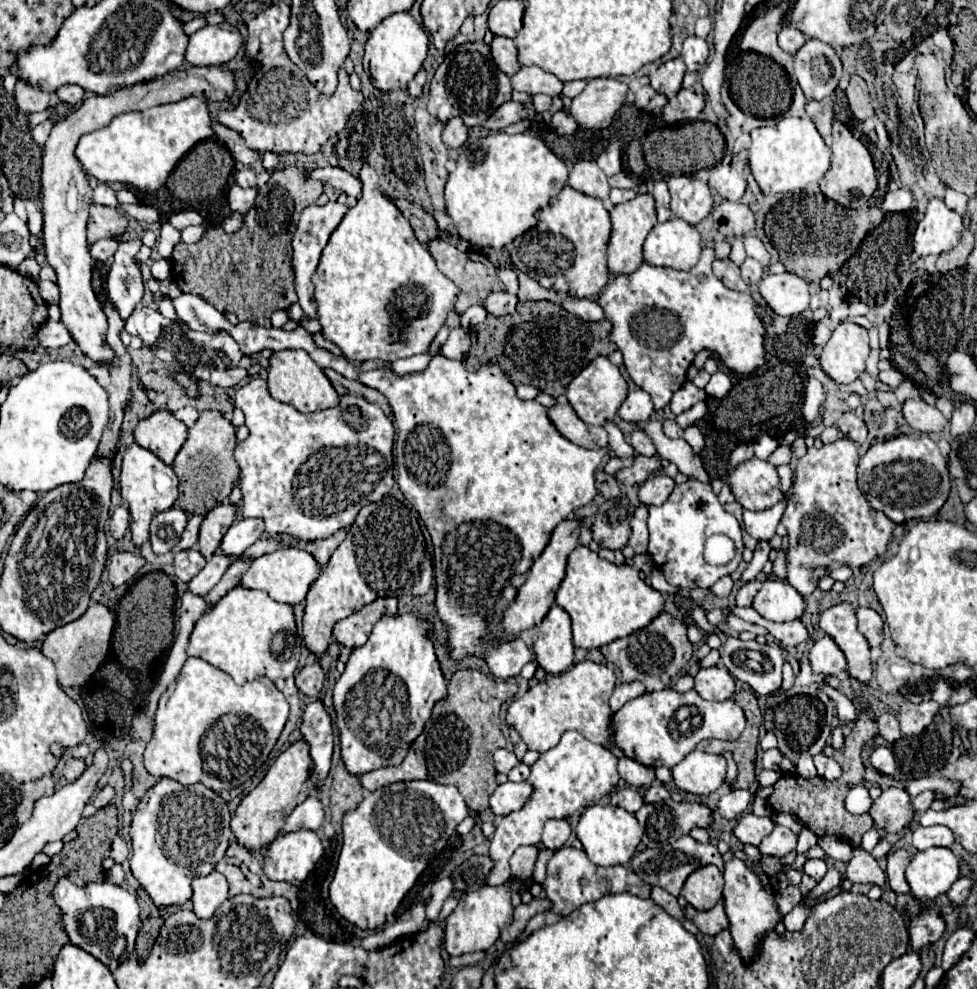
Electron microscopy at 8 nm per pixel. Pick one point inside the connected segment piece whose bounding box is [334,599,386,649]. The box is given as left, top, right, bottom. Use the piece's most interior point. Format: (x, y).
(353, 631)

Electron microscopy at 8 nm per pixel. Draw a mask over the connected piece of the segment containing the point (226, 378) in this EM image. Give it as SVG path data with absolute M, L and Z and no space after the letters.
M234 367L234 369L226 369L226 371L218 371L218 369L210 369L210 385L228 389L228 387L236 387L244 377L246 377L246 369L242 367Z

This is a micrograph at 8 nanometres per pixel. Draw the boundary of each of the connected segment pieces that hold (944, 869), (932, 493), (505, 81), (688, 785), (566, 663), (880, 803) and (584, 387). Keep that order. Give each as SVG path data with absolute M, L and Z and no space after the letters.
M946 847L918 851L906 867L910 891L922 901L932 901L934 897L946 893L958 877L958 859Z
M914 433L874 443L860 459L858 487L874 509L900 525L910 519L936 515L948 499L950 477L946 459L942 457L936 441L932 441L926 433Z
M464 43L450 51L444 63L436 69L430 83L428 113L438 117L442 123L448 123L452 117L462 117L466 127L476 127L510 99L510 77L496 67L490 47L486 43Z
M692 751L672 767L672 777L676 787L686 793L710 795L724 783L726 761L722 755Z
M552 605L544 621L534 629L534 653L538 665L552 675L564 673L574 663L574 645L572 645L572 629L568 613Z
M896 787L882 791L882 795L874 799L868 813L874 819L876 827L888 833L900 833L914 817L912 799L904 789L896 789Z
M596 357L592 363L588 363L588 367L584 367L566 389L570 405L574 407L578 417L588 425L604 425L606 421L614 421L616 411L626 399L626 395L628 395L628 385L620 375L618 367L614 367L608 361L608 357Z

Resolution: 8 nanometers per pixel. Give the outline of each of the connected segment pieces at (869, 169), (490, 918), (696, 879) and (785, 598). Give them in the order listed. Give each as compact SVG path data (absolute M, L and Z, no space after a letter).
M834 121L832 137L834 137L834 141L832 141L832 165L830 165L828 173L824 175L824 179L820 181L820 189L828 199L832 199L836 203L850 207L850 209L860 209L872 197L872 193L878 187L872 157L870 157L868 149L850 133L850 129L838 121Z
M508 883L498 887L482 887L474 893L462 895L458 901L458 907L452 911L452 915L446 919L444 931L444 947L448 955L464 955L464 953L476 953L490 949L498 937L500 931L512 923L512 889Z
M716 865L700 867L700 871L694 871L688 877L688 883L684 883L682 897L698 911L710 911L720 899L722 899L722 871Z
M768 579L758 595L754 597L752 607L768 621L792 621L802 617L806 609L804 597L798 595L798 591L786 583L786 581L774 581Z

